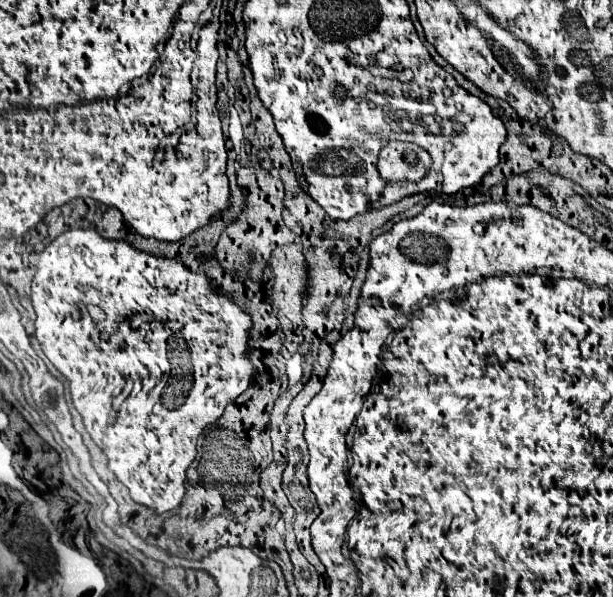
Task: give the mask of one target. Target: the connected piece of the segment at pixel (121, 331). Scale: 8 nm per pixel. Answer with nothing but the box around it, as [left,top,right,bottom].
[30,229,254,513]

